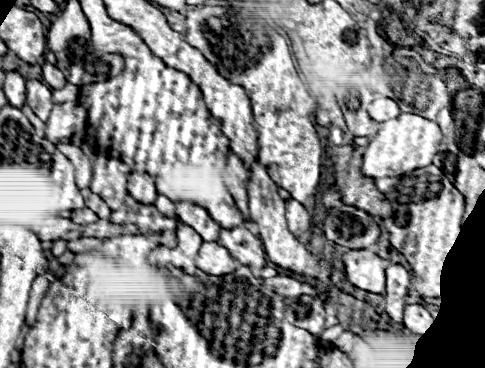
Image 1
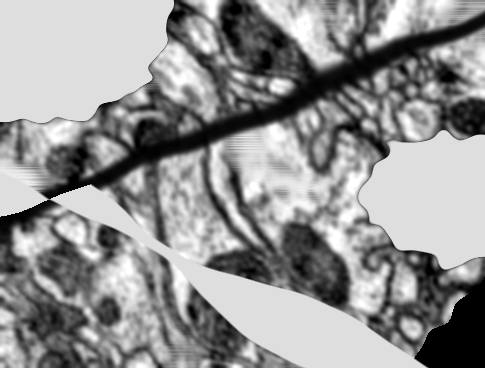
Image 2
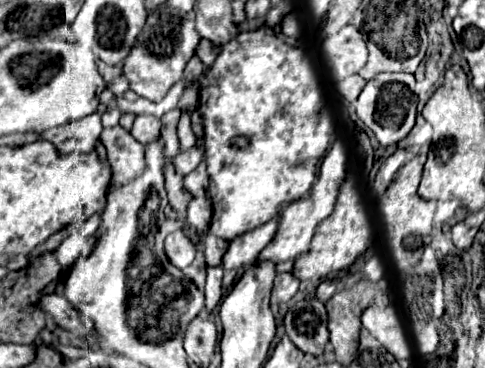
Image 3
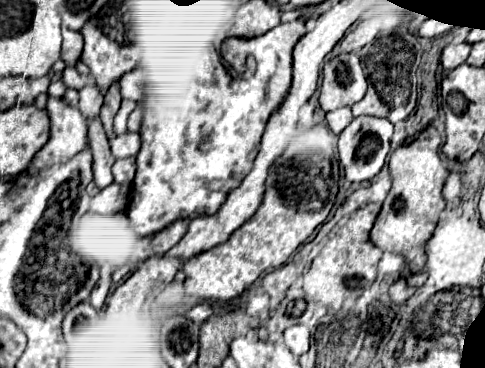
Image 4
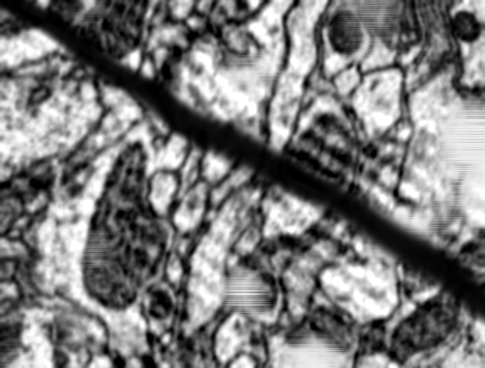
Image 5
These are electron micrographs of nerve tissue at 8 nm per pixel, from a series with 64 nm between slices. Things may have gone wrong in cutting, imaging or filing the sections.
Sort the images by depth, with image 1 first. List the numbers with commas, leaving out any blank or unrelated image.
1, 5, 4, 3, 2

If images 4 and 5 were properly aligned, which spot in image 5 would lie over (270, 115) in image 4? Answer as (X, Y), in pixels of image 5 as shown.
(273, 99)

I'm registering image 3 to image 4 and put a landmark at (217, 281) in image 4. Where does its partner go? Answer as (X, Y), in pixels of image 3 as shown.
(332, 256)

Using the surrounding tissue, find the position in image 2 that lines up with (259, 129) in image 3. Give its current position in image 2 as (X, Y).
(320, 184)

